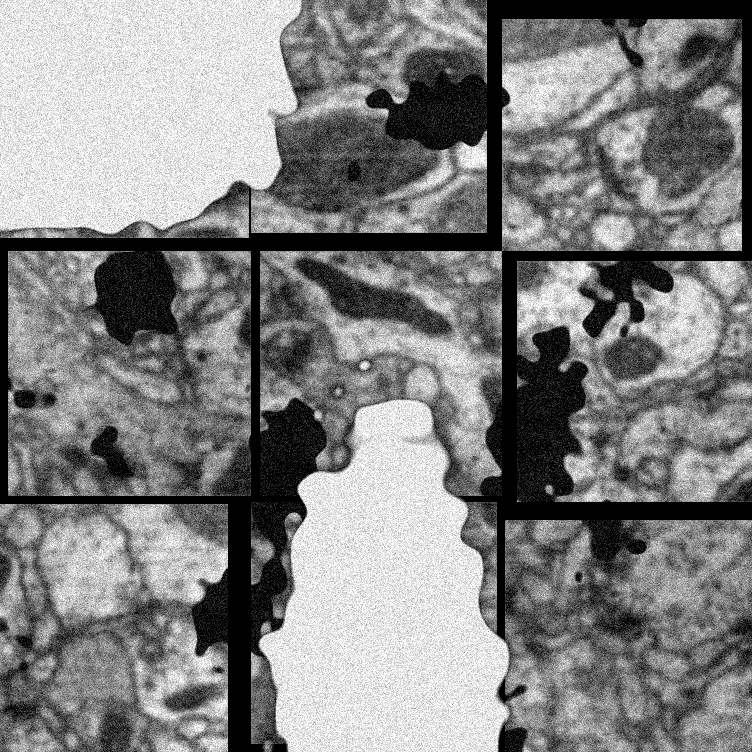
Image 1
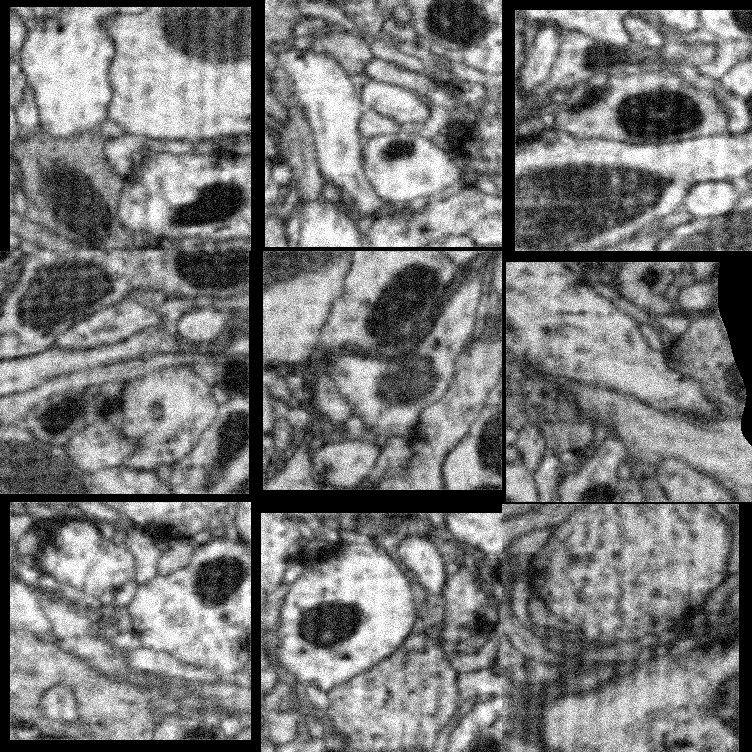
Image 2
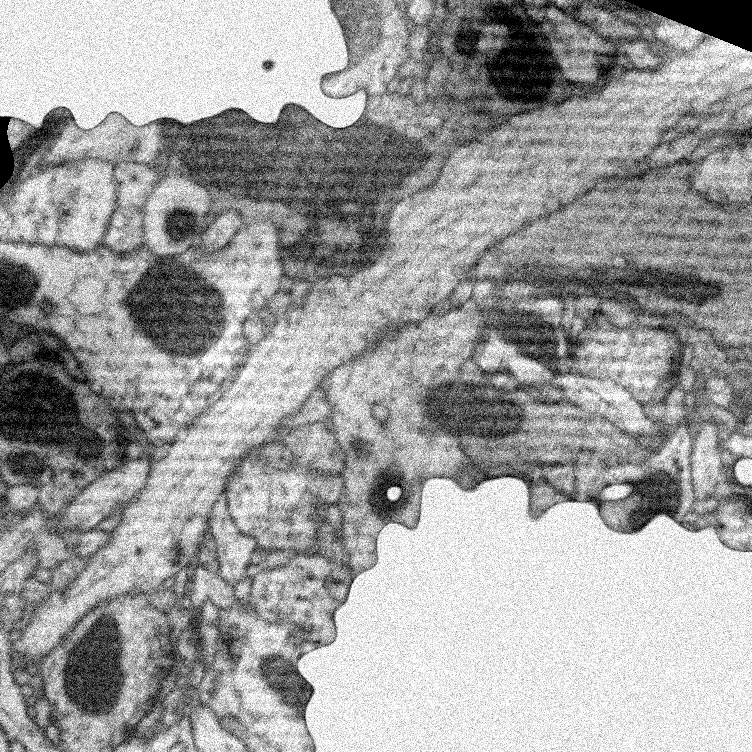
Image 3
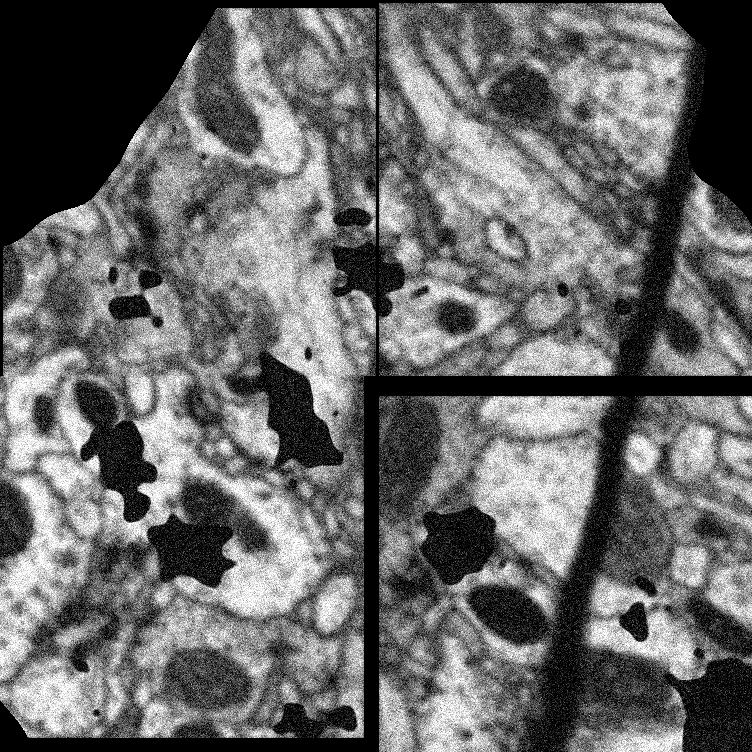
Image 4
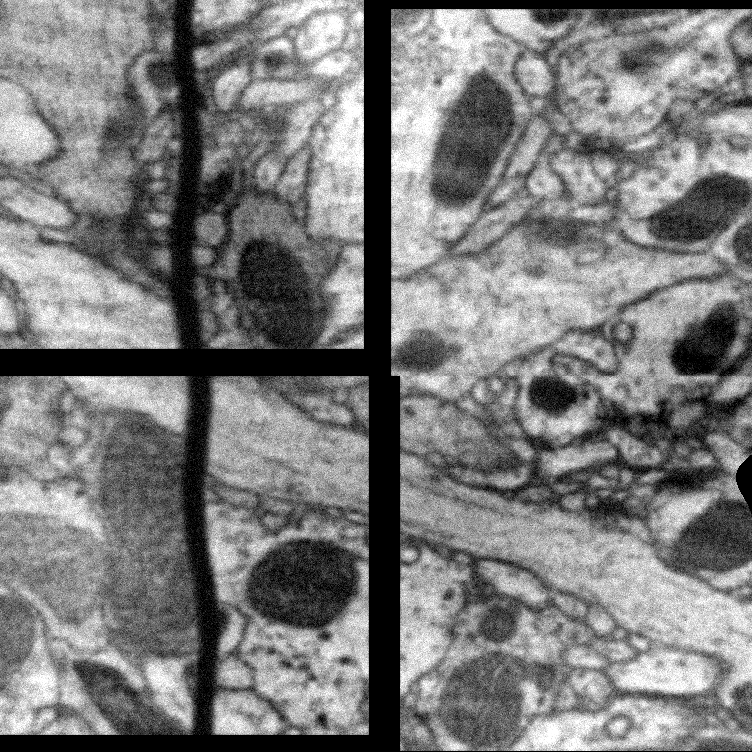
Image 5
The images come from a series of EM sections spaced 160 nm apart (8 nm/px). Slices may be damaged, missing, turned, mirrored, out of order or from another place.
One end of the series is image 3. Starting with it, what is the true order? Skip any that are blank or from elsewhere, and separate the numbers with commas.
3, 5, 4, 2, 1

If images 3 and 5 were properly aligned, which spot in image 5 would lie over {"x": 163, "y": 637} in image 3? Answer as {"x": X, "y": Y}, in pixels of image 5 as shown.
{"x": 653, "y": 494}

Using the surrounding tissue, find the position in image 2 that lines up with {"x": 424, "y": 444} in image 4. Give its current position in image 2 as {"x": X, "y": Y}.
{"x": 59, "y": 161}

